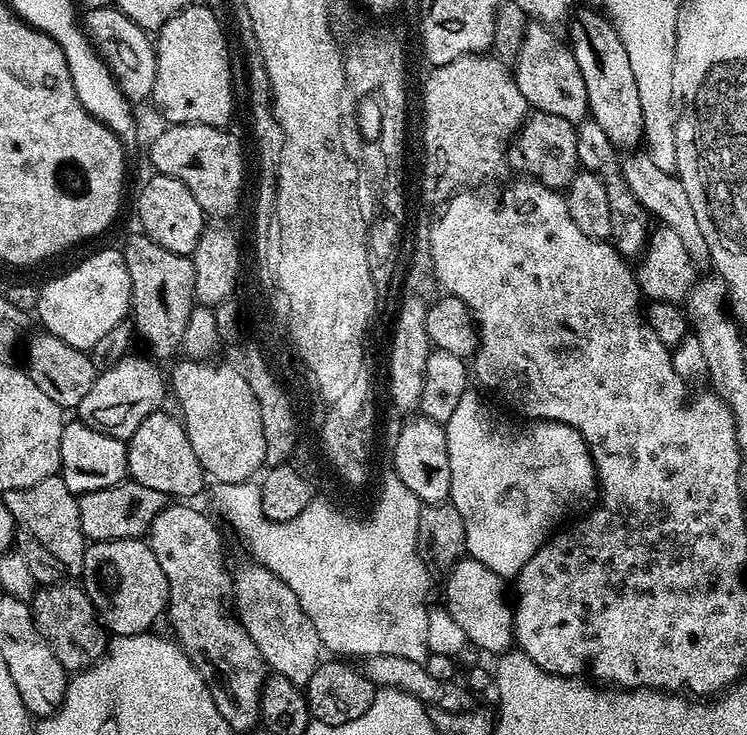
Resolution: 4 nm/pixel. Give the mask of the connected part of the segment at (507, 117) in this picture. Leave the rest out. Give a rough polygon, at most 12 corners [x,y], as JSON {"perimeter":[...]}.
{"perimeter":[[475,52],[424,80],[424,196],[509,171],[530,109]]}

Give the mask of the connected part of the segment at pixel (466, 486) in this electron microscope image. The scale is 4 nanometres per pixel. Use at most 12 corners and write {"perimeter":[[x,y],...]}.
{"perimeter":[[507,424],[444,425],[467,555],[515,578],[597,503],[578,430]]}

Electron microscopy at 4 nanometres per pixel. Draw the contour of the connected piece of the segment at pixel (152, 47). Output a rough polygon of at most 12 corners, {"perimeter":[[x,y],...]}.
{"perimeter":[[120,8],[82,27],[128,103],[151,101],[156,45]]}

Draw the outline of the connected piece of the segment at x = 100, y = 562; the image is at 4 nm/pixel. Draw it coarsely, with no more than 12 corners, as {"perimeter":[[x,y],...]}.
{"perimeter":[[143,539],[84,549],[82,587],[112,636],[149,631],[168,579]]}

